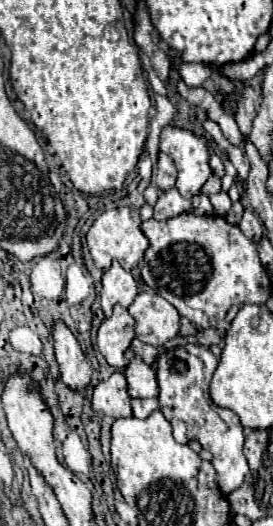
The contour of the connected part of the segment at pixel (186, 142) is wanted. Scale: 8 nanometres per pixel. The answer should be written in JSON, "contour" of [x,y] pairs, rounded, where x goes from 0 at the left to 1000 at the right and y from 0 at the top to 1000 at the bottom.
{"contour":[[[608,240],[586,255],[586,285],[645,308],[645,357],[659,369],[689,380],[733,369],[740,350],[777,335],[777,323],[762,316],[755,266],[725,262],[696,247]]]}

